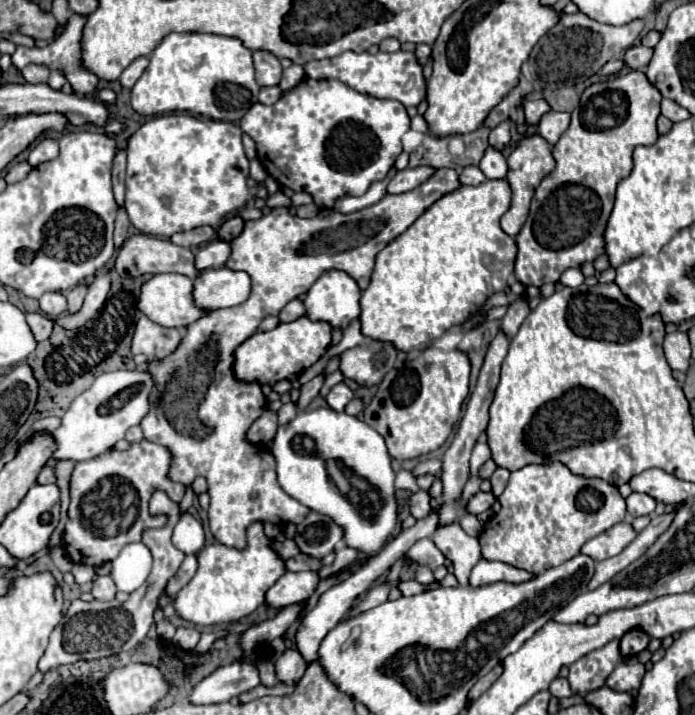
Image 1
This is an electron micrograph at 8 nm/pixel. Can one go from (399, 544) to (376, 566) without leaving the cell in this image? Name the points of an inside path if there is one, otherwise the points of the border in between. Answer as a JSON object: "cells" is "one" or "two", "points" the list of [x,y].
{"cells":"one","points":[[387,556]]}

